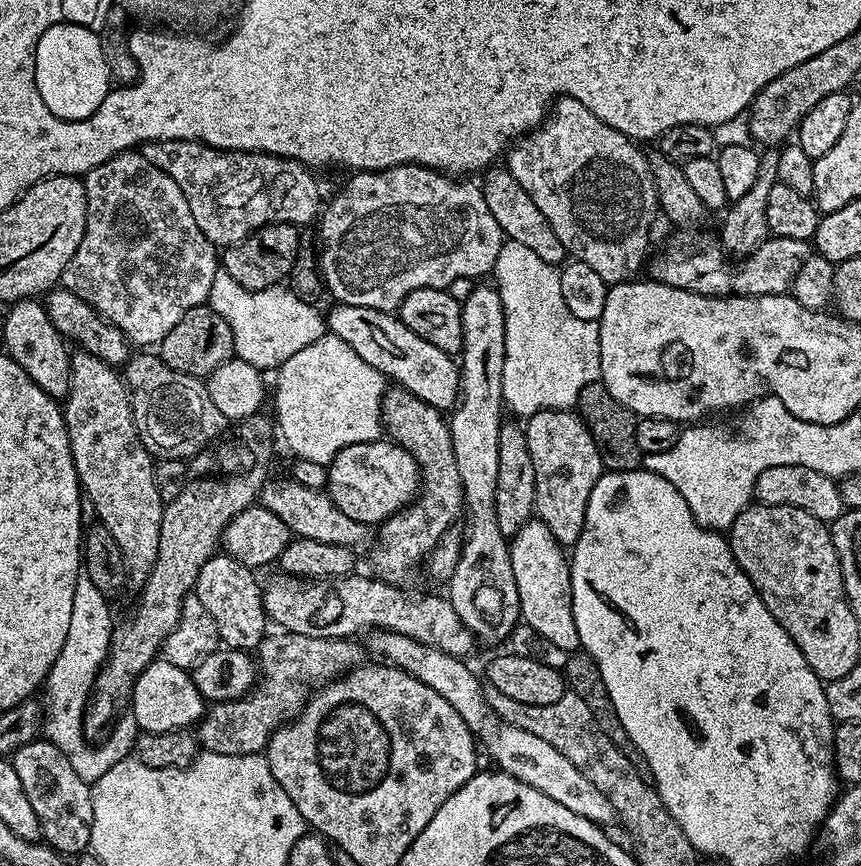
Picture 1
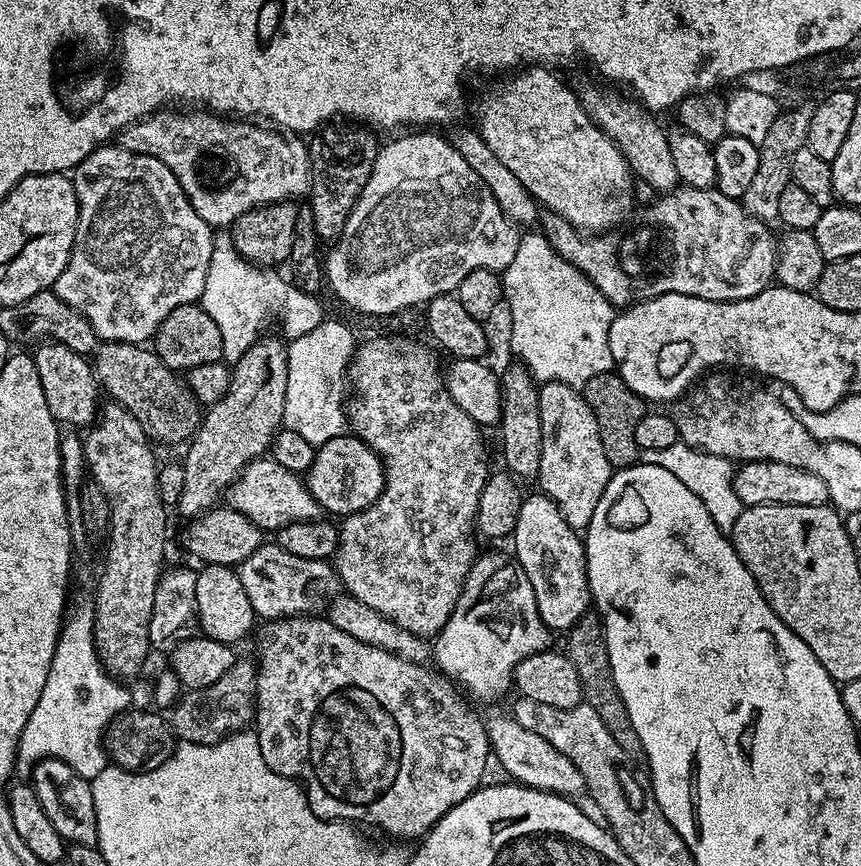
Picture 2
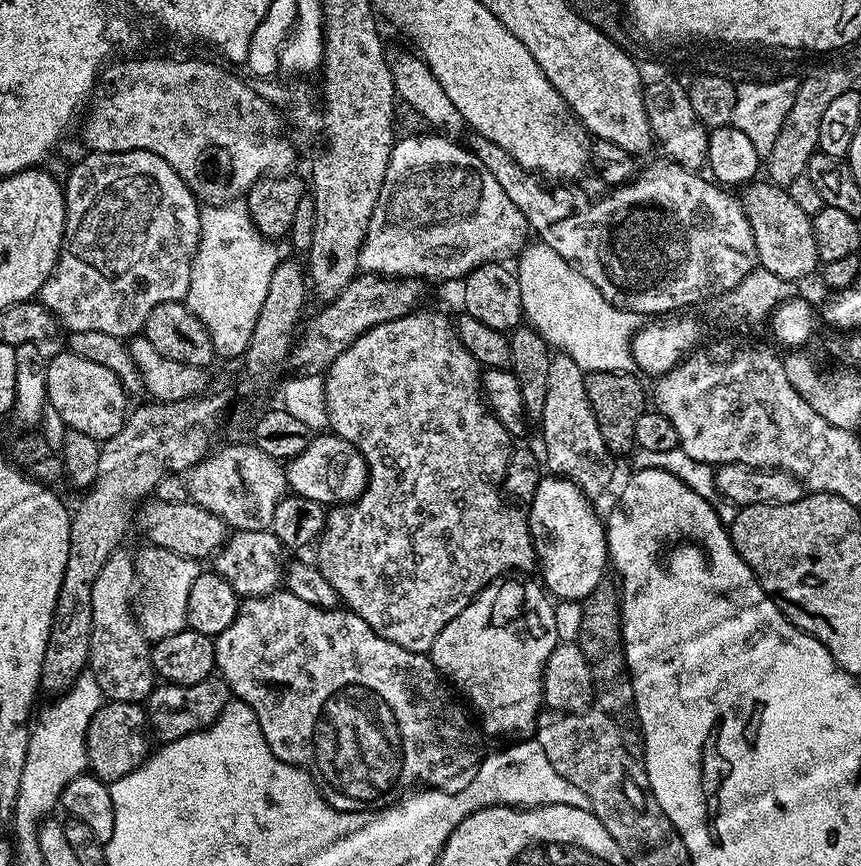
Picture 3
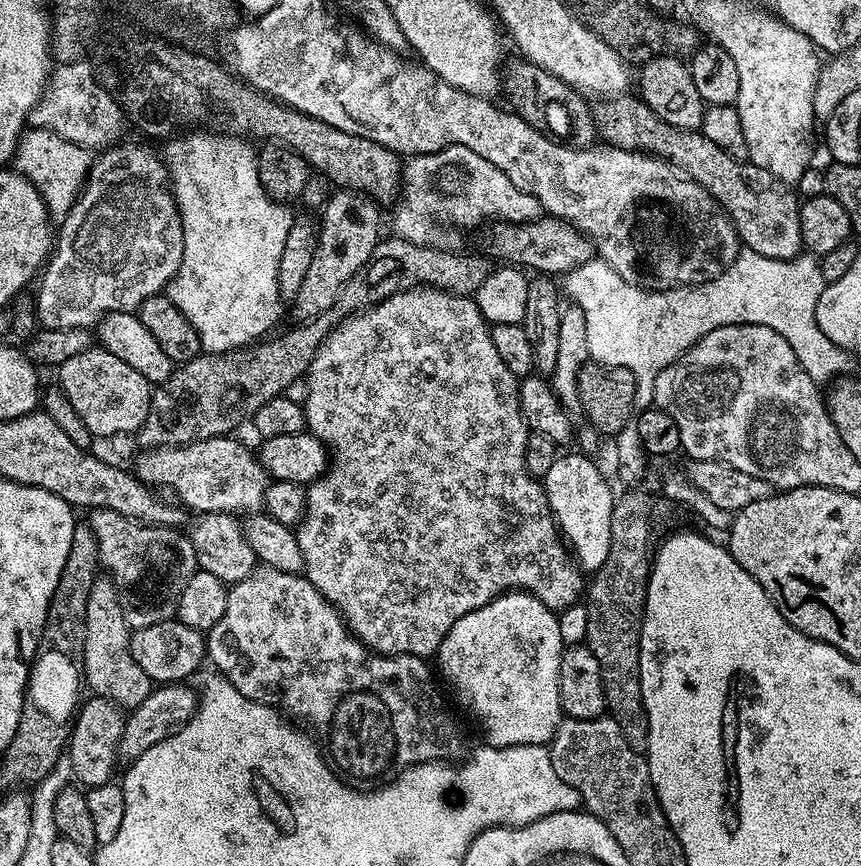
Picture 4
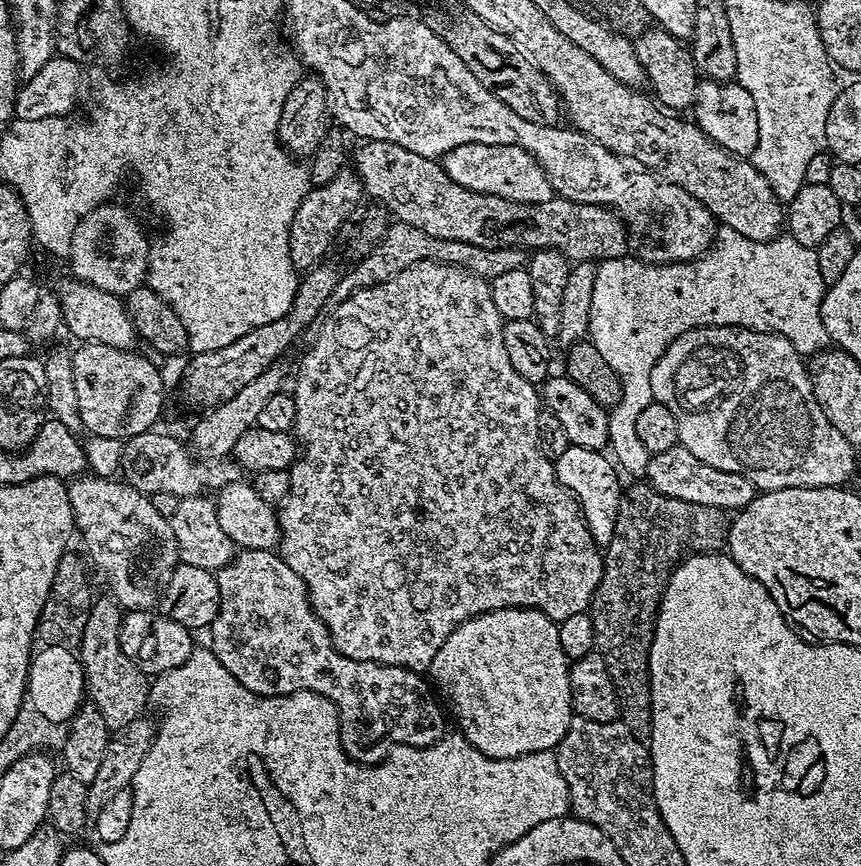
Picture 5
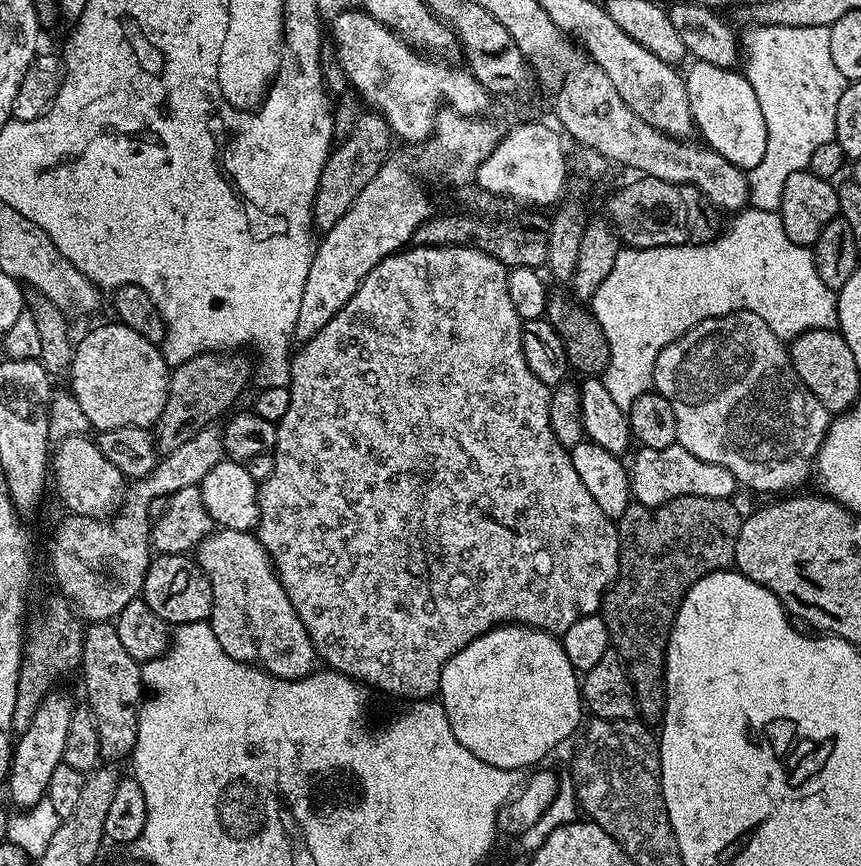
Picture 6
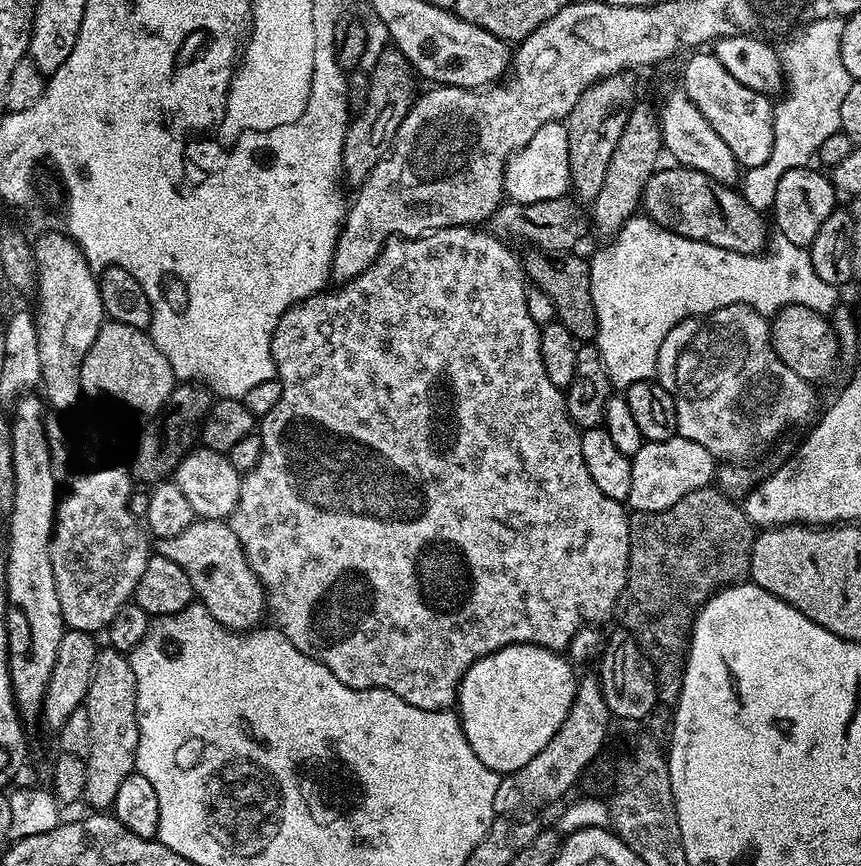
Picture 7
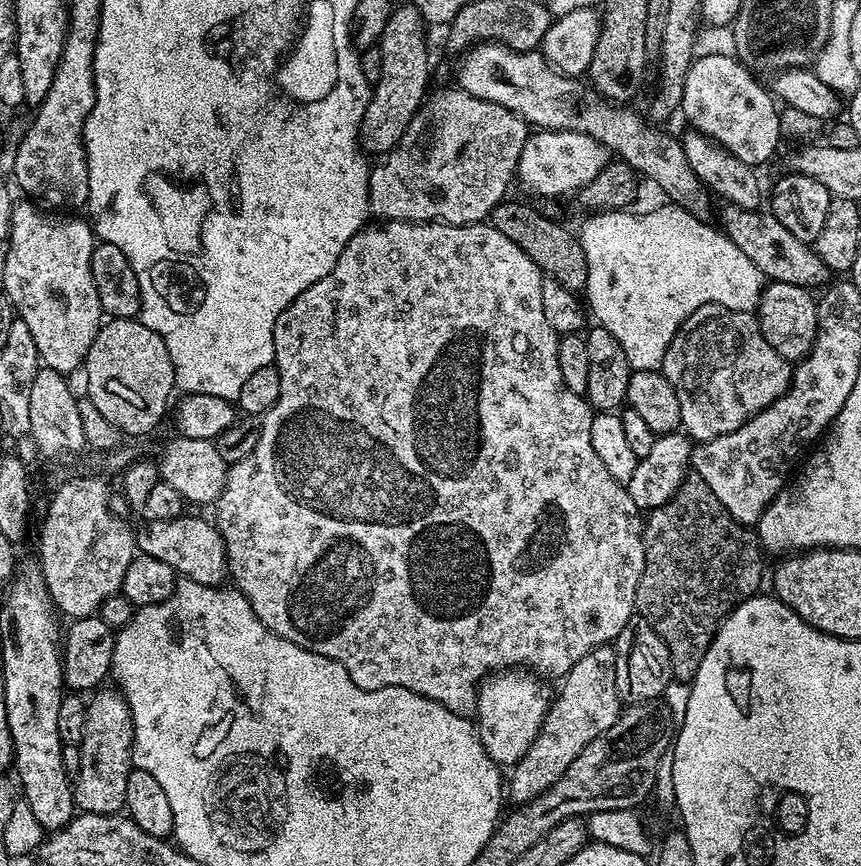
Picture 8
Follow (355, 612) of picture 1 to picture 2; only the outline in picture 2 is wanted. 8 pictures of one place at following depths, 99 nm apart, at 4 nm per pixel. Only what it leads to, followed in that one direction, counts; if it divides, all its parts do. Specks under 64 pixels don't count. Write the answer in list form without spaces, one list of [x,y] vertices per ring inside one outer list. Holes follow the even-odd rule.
[[[265,542],[238,565],[242,590],[261,621],[281,620],[283,616],[306,616],[325,611],[326,602],[342,592],[340,576],[327,560],[297,558],[286,554],[275,542]]]

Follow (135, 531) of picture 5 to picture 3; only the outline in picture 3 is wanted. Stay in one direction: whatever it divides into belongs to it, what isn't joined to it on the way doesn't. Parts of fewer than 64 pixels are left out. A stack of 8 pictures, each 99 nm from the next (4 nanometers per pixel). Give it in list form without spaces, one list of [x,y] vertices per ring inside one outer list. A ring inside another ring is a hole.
[[[144,546],[140,553],[135,553],[134,559],[139,583],[145,584],[145,588],[139,589],[134,600],[136,621],[139,622],[144,637],[149,642],[155,642],[170,638],[170,634],[185,631],[188,623],[186,602],[190,602],[190,586],[194,586],[194,578],[198,578],[202,571],[201,561],[155,546]]]

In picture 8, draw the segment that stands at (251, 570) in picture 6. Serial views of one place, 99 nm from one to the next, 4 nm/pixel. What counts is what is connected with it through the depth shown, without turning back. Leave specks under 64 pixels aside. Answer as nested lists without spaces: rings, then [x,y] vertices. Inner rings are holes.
[[[185,514],[173,520],[148,520],[135,533],[139,555],[159,558],[176,571],[177,577],[220,586],[229,579],[228,555],[222,534],[211,519]]]

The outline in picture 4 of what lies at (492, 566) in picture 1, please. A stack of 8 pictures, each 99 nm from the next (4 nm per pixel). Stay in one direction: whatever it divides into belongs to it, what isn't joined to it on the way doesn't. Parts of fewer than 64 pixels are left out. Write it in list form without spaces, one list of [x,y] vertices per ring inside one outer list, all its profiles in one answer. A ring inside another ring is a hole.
[[[505,592],[502,596],[495,596],[486,606],[458,618],[458,622],[450,626],[446,638],[442,638],[438,653],[439,675],[442,680],[444,675],[457,702],[476,719],[476,724],[484,735],[483,743],[487,747],[544,746],[556,733],[556,727],[562,719],[558,670],[566,647],[556,616],[553,609],[547,608],[529,592]]]

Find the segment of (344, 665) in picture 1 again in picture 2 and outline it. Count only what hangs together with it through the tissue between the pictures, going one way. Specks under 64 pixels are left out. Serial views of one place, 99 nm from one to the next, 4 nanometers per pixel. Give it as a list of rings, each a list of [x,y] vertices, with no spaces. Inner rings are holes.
[[[237,659],[214,686],[185,691],[170,708],[173,732],[181,741],[189,744],[216,744],[229,732],[247,729],[256,714],[256,664]]]

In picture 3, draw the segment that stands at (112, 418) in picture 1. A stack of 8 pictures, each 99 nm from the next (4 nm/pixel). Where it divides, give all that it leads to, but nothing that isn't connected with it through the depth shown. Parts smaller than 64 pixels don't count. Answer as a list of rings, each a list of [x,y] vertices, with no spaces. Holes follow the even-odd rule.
[[[118,550],[106,558],[106,566],[102,566],[94,582],[94,594],[90,601],[92,633],[88,668],[108,700],[140,704],[147,701],[158,677],[152,671],[150,642],[142,634],[134,611],[134,589],[138,584],[136,561],[131,551],[124,551]]]

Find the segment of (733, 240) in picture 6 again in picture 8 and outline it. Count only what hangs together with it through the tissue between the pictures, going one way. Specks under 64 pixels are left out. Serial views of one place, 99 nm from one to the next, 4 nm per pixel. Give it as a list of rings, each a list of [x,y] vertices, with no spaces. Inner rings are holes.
[[[668,202],[665,205],[653,212],[600,210],[589,215],[592,217],[578,228],[580,245],[588,263],[587,307],[591,315],[592,312],[596,315],[595,323],[608,330],[622,346],[633,372],[657,371],[682,322],[702,306],[721,304],[730,310],[755,313],[766,283],[758,266],[754,266],[723,231],[716,229],[715,232],[711,223],[699,220],[677,204]]]

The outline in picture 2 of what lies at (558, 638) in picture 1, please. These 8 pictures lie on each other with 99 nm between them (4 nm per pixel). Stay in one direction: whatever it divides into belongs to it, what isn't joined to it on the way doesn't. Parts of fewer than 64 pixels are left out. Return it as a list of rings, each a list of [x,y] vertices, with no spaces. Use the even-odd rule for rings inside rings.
[[[535,495],[523,497],[510,542],[516,547],[515,558],[522,570],[526,570],[530,586],[534,586],[534,602],[538,604],[542,622],[549,630],[567,630],[574,627],[578,618],[590,608],[584,542],[581,533],[568,525],[549,496]]]

